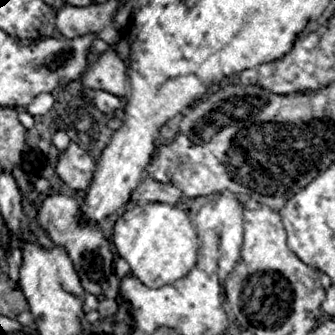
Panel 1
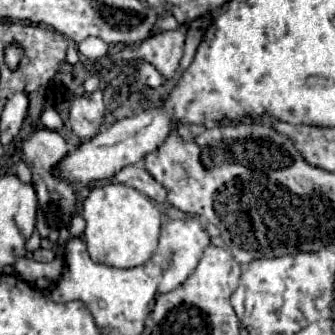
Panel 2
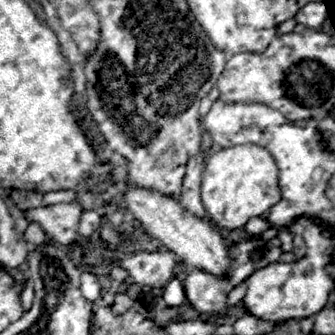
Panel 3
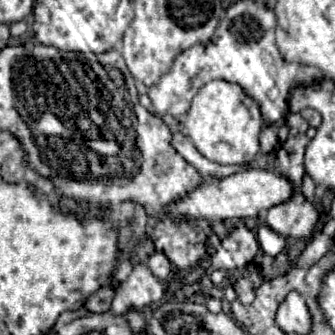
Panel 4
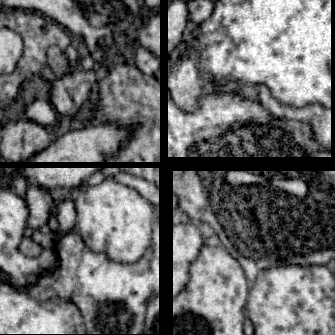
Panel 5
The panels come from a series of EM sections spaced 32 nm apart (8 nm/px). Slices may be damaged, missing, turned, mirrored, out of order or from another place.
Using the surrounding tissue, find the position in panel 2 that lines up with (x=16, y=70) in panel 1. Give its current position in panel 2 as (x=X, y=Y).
(x=87, y=6)

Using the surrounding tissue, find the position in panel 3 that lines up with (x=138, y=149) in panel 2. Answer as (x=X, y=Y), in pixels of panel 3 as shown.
(x=163, y=202)

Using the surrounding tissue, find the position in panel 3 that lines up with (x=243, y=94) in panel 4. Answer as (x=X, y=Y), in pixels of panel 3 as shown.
(x=273, y=180)

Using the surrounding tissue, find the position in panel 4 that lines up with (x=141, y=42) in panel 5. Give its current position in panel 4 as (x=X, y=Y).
(x=158, y=288)

